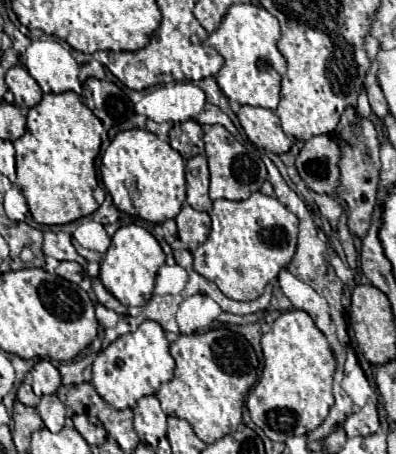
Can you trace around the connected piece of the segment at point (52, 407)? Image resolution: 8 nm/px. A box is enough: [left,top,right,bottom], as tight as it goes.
[37,395,65,433]

